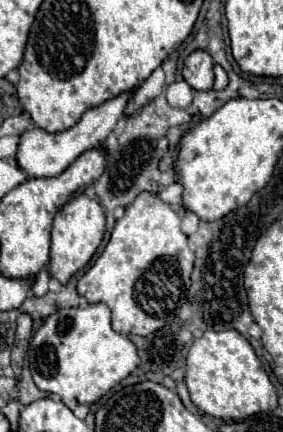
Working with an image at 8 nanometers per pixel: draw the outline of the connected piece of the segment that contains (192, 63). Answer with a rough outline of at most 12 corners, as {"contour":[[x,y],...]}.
{"contour":[[207,51],[185,59],[183,77],[199,91],[213,87],[213,59]]}

